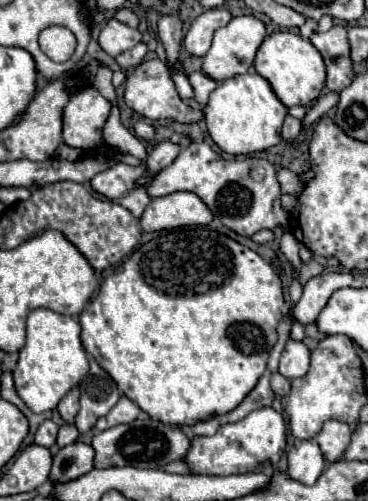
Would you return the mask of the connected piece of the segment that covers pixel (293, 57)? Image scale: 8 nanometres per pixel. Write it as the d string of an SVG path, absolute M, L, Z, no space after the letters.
M278 31L268 35L256 51L254 67L258 75L262 75L270 83L276 97L286 107L312 105L320 97L326 83L326 67L322 63L322 55L318 55L318 49L308 39L302 39L300 35L290 31Z

